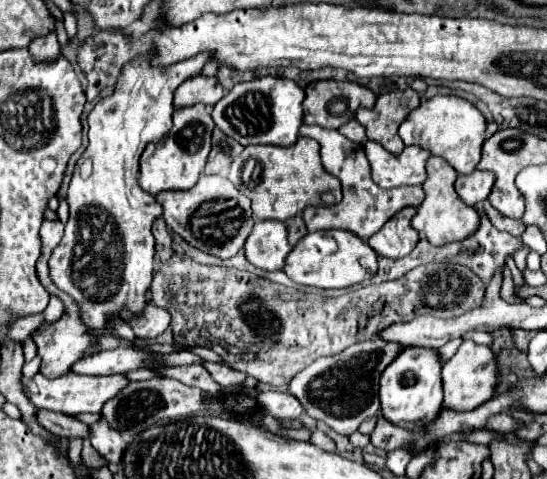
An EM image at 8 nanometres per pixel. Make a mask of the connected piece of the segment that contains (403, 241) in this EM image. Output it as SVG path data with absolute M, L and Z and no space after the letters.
M413 207L401 209L375 235L371 235L367 239L367 243L381 257L401 259L401 257L409 255L419 241L417 231L411 227L413 215L415 215Z

